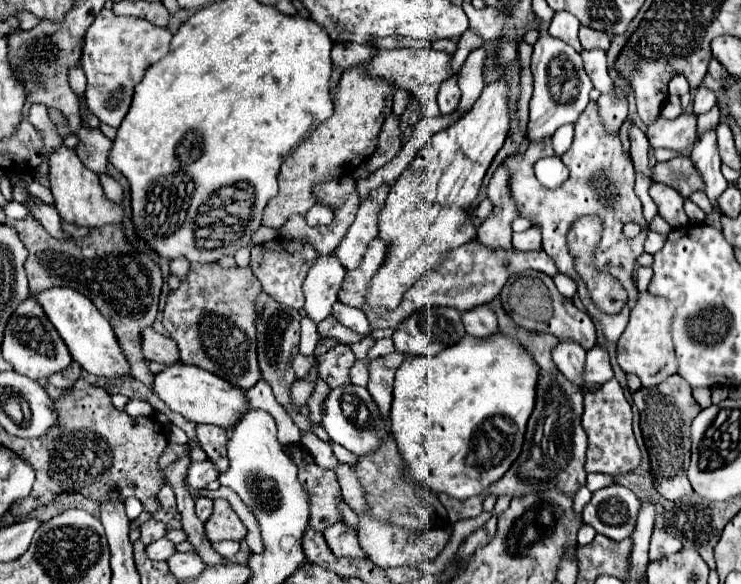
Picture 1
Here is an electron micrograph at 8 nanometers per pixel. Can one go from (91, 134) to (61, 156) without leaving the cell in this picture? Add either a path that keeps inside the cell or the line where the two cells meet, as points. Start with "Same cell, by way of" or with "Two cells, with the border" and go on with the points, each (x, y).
Two cells, with the border (75, 149), (76, 155), (78, 155), (80, 161), (82, 161), (82, 163), (88, 169), (90, 169), (90, 171), (99, 174)

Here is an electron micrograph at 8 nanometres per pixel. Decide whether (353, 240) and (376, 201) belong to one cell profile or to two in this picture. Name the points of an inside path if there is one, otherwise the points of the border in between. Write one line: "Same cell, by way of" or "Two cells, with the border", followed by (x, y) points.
Same cell, by way of (362, 219)

